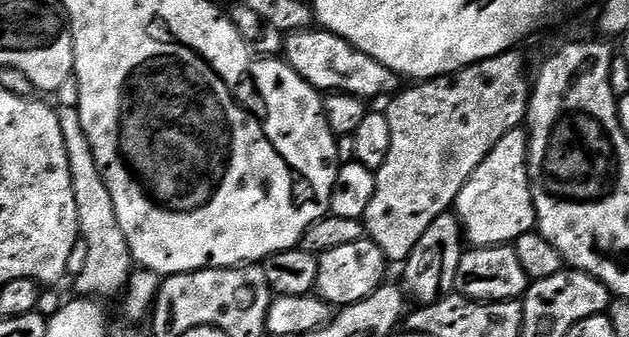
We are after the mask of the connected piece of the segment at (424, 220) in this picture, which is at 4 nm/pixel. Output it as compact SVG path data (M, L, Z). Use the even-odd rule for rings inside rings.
M521 51L500 53L491 59L483 59L458 73L414 84L414 89L402 88L392 98L394 101L389 109L384 110L387 123L391 123L391 151L387 151L383 167L376 170L375 195L371 195L371 207L367 207L363 224L368 240L374 241L379 251L383 251L386 262L404 263L409 258L415 243L423 239L423 231L427 231L427 227L431 227L439 215L454 208L459 191L463 191L475 167L487 159L495 143L499 143L503 135L514 132L520 126L517 125L520 121L522 124L526 120L531 77L525 74L524 55L517 52Z

